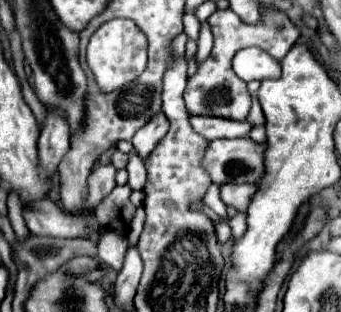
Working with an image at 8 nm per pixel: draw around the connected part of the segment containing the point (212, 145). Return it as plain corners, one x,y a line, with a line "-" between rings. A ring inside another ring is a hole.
249,137
215,139
209,141
201,159
201,167
209,173
211,181
223,183
259,183
263,177
263,151
265,145
253,143

